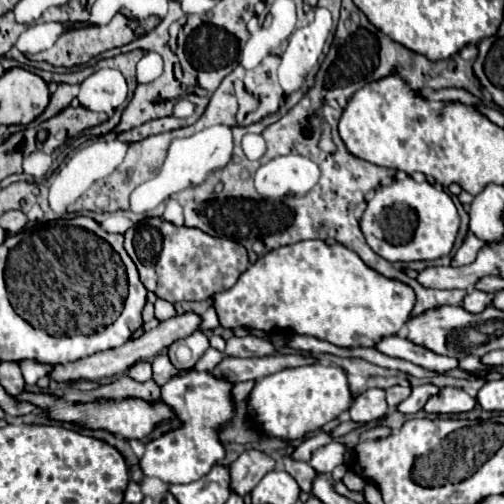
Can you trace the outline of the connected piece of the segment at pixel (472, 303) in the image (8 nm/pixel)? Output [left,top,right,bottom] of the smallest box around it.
[463,289,493,313]

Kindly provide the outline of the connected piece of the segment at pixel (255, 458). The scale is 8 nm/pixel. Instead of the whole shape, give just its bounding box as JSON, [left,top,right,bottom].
[229,451,277,497]

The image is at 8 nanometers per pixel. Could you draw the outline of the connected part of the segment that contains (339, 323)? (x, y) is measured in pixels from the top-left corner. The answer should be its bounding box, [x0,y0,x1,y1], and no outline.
[213,241,415,347]

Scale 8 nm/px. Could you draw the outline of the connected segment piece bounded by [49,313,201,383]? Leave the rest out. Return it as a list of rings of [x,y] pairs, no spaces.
[[[185,313],[185,315],[171,317],[171,319],[167,319],[167,321],[161,321],[155,329],[147,331],[143,337],[131,339],[131,341],[127,341],[127,343],[121,345],[121,347],[103,351],[103,353],[95,353],[95,355],[91,355],[91,357],[85,357],[85,359],[79,359],[79,361],[71,361],[71,363],[65,363],[65,365],[57,365],[57,367],[53,367],[53,371],[49,373],[49,377],[51,377],[53,381],[57,381],[57,383],[71,383],[71,381],[81,381],[81,379],[101,381],[101,379],[113,379],[113,377],[125,375],[125,371],[127,371],[131,365],[135,365],[137,361],[147,361],[147,359],[159,355],[163,349],[167,349],[173,341],[191,335],[191,333],[199,327],[199,321],[201,321],[199,315],[195,315],[195,313]]]

